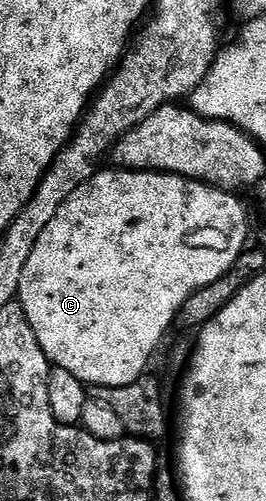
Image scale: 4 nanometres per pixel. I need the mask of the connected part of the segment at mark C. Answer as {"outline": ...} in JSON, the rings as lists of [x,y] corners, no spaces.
{"outline":[[[97,170],[86,185],[78,185],[70,197],[54,213],[54,221],[42,229],[42,237],[38,237],[38,245],[30,253],[30,261],[26,261],[26,269],[22,269],[20,294],[18,302],[26,313],[26,321],[30,321],[30,329],[34,329],[34,337],[38,337],[38,345],[46,353],[52,367],[66,369],[66,373],[74,373],[78,381],[92,387],[121,387],[138,381],[145,374],[148,362],[156,351],[156,346],[164,339],[164,334],[177,322],[182,305],[198,289],[218,281],[238,261],[238,257],[249,246],[248,215],[239,203],[237,196],[230,191],[220,191],[209,183],[199,183],[181,175],[167,175],[161,171],[112,171]]]}

